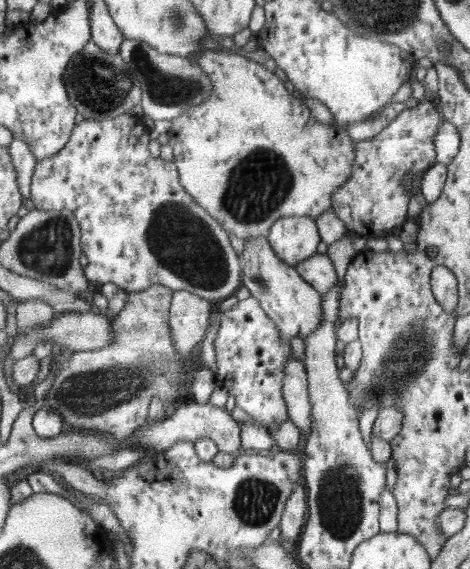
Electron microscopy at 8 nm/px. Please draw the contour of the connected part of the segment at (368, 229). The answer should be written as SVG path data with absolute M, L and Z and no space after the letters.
M425 99L412 108L406 108L382 133L372 139L359 142L354 172L351 179L335 193L332 198L336 215L344 221L347 230L354 236L381 238L398 232L408 221L409 205L412 194L403 184L409 173L415 173L415 185L423 192L422 182L425 173L437 163L435 137L443 126L445 118L438 108L436 100Z

